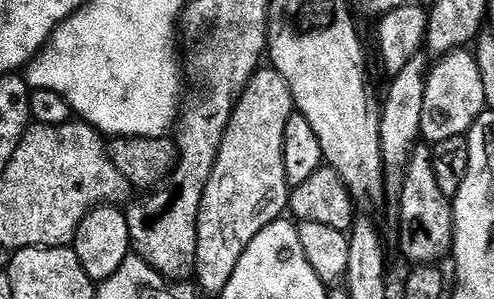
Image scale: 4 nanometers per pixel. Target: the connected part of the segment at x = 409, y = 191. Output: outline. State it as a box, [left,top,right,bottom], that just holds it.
[400,146,456,266]

